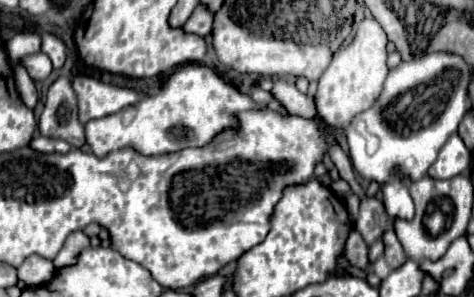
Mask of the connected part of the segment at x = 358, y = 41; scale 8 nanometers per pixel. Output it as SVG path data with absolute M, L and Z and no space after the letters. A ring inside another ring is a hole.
M364 19L356 25L352 41L334 55L332 63L318 81L316 107L320 117L326 119L332 129L344 129L354 115L374 105L382 91L386 73L386 33L376 19Z

